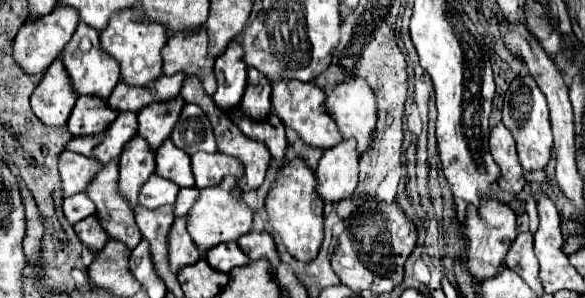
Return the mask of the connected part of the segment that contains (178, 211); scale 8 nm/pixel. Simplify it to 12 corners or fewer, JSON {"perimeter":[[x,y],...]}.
{"perimeter":[[180,189],[174,205],[174,217],[184,217],[198,189]]}

